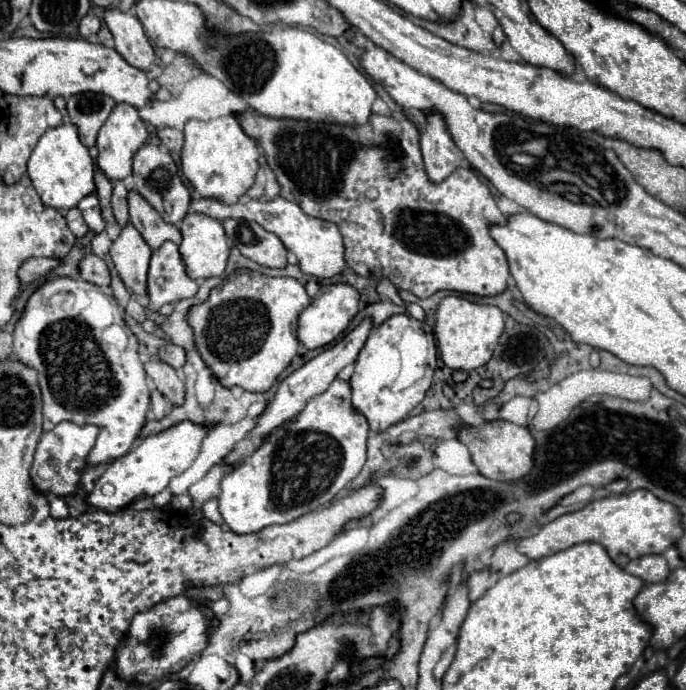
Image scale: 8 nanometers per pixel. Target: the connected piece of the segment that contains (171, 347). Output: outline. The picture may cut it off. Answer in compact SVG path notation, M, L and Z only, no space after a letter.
M166 343L164 347L158 349L158 359L162 363L168 363L174 369L180 369L184 365L184 361L186 361L186 353L184 353L182 347L178 347L174 343Z

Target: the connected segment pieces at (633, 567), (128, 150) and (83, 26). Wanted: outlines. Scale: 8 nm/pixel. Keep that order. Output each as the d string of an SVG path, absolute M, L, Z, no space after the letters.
M644 555L644 557L638 557L634 561L630 561L626 567L624 567L626 573L630 575L636 575L640 577L644 583L658 583L658 581L664 581L670 573L668 569L668 563L662 555Z
M118 103L114 107L114 111L110 113L110 117L106 119L106 123L102 125L102 129L98 131L98 149L100 149L98 167L102 169L102 173L110 181L126 179L132 173L132 157L142 147L146 137L148 137L148 131L146 131L142 119L138 117L136 107L126 105L126 103Z
M86 15L82 21L80 21L80 37L82 39L94 39L96 37L96 33L98 33L98 29L100 29L100 19L98 17L94 17L94 15Z

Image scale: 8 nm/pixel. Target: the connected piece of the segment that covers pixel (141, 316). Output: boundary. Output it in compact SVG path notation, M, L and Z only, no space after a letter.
M130 299L130 303L126 305L126 315L128 315L128 317L132 317L134 321L142 323L142 321L146 319L146 309L144 309L144 307L142 307L138 301Z

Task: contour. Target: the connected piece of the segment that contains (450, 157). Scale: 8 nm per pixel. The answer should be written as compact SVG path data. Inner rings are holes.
M428 115L426 119L428 123L420 139L424 167L428 179L432 183L440 183L460 167L464 153L454 145L440 115Z

